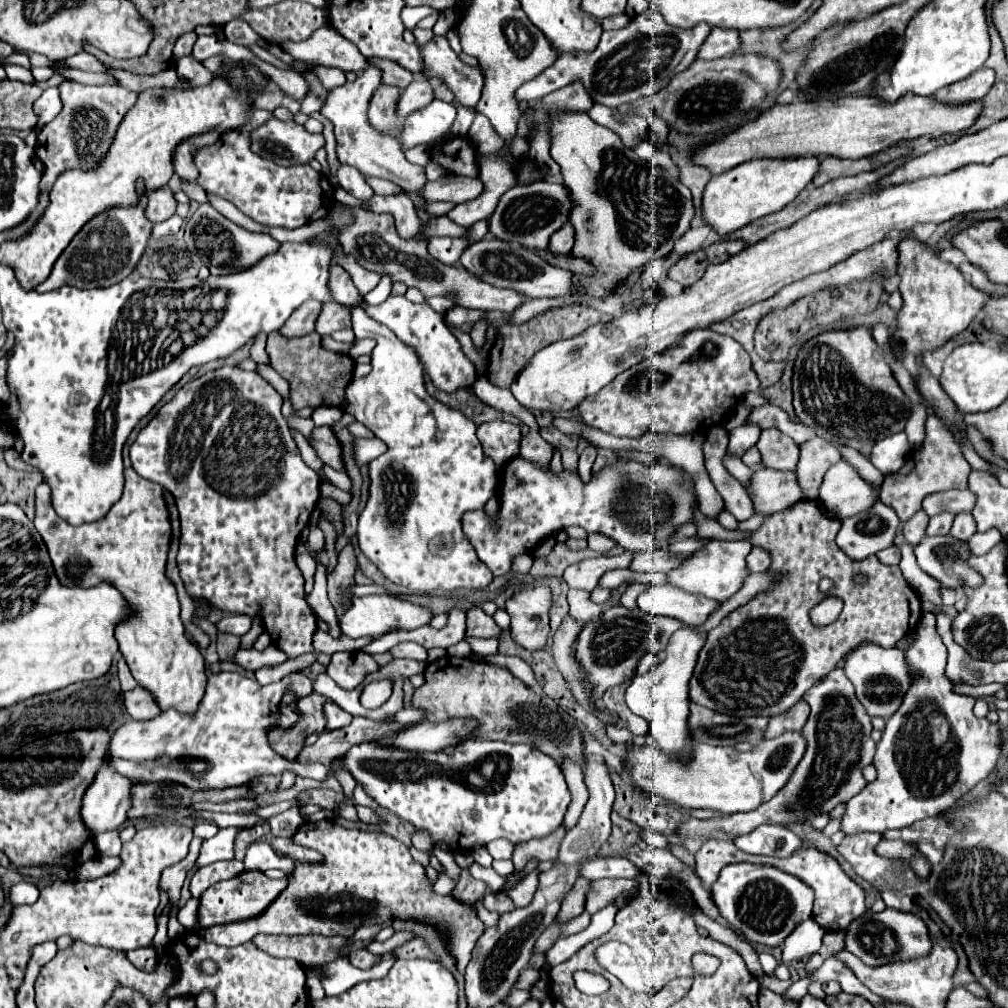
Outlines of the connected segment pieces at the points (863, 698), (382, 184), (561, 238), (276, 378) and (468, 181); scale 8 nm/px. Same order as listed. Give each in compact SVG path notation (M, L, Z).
M875 643L859 645L855 651L851 651L847 655L843 671L849 677L849 681L853 683L857 699L863 703L865 711L871 717L889 719L899 709L903 695L911 685L911 673L909 673L909 667L905 663L905 653L897 647L885 649L885 647L879 647Z
M367 179L367 183L373 187L373 191L377 195L401 195L405 193L405 189L401 189L399 185L387 181L387 179Z
M571 223L563 225L563 229L555 231L551 235L551 241L549 241L549 249L555 249L555 253L569 253L571 247L573 247L573 227Z
M259 365L259 371L261 371L261 375L263 375L263 379L267 379L283 397L289 397L289 383L273 369L273 367L263 367L263 365Z
M445 175L437 181L427 181L425 187L419 191L423 201L451 201L451 203L465 203L483 193L481 179L471 177L457 177L457 175Z

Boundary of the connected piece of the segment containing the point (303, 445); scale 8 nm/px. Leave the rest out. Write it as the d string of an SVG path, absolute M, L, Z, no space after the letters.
M293 429L293 439L295 439L295 443L297 443L297 447L299 447L299 451L301 451L301 455L303 455L303 461L311 467L311 469L315 469L315 471L319 471L321 467L323 467L323 463L321 463L321 459L317 457L317 453L309 447L309 443L307 443L307 439L299 433L299 431L295 431Z

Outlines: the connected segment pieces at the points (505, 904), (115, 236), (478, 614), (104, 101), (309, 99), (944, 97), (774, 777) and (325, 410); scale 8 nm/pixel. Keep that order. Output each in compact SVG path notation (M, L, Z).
M503 891L497 893L497 895L485 895L485 897L483 897L483 905L485 905L489 911L497 911L497 913L503 913L503 911L511 911L511 909L515 909L513 903L509 901L509 897L503 895Z
M145 197L135 207L129 209L109 209L107 213L91 219L69 243L63 255L53 265L51 275L37 287L39 293L71 285L77 289L103 289L129 277L137 267L147 239L151 235L151 223L145 217Z
M473 607L467 611L467 637L497 637L499 627L495 625L493 617L489 617L481 607Z
M63 81L57 89L63 101L63 111L39 131L35 145L35 155L43 163L43 177L39 183L39 205L33 213L35 217L45 211L49 189L53 187L59 173L63 173L65 169L93 169L99 163L99 159L107 153L125 113L137 101L137 93L121 89L117 85L89 87Z
M310 94L301 102L300 111L306 115L311 115L314 112L320 111L321 107L320 99L316 95Z
M983 67L983 69L975 71L971 77L939 89L933 95L933 99L939 103L947 103L947 105L981 101L987 95L987 91L993 87L993 83L995 83L995 73L991 69Z
M787 731L775 739L763 739L759 745L755 745L747 753L739 753L733 747L715 747L707 743L693 743L693 759L689 763L679 763L667 755L663 755L657 747L633 747L627 753L627 775L633 779L635 787L645 795L659 795L667 803L683 809L717 809L723 813L739 813L739 811L751 811L757 809L761 803L769 801L791 777L791 771L799 765L803 759L803 753L807 749L807 741L803 741L801 731Z
M319 407L313 413L313 421L315 421L317 427L321 427L321 425L333 425L333 423L337 423L341 419L341 415L343 415L341 409L335 409L335 407Z

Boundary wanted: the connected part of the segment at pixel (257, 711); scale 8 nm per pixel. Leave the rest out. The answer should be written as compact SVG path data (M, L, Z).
M293 672L283 677L279 683L271 683L261 687L255 679L247 679L239 673L219 673L209 675L207 691L203 701L199 703L199 709L193 715L181 715L175 709L169 709L167 713L161 713L159 717L151 721L127 721L123 723L111 737L107 747L105 761L123 777L131 777L131 785L147 783L147 781L173 781L187 785L193 791L207 791L207 789L229 789L229 787L241 787L247 785L251 779L261 775L281 775L285 771L291 771L305 779L325 781L331 777L339 767L335 763L299 763L289 761L281 755L277 755L267 743L267 729L275 721L275 713L279 709L279 703L283 699L283 693L289 691L300 699L308 696L313 691L313 681L303 672Z

